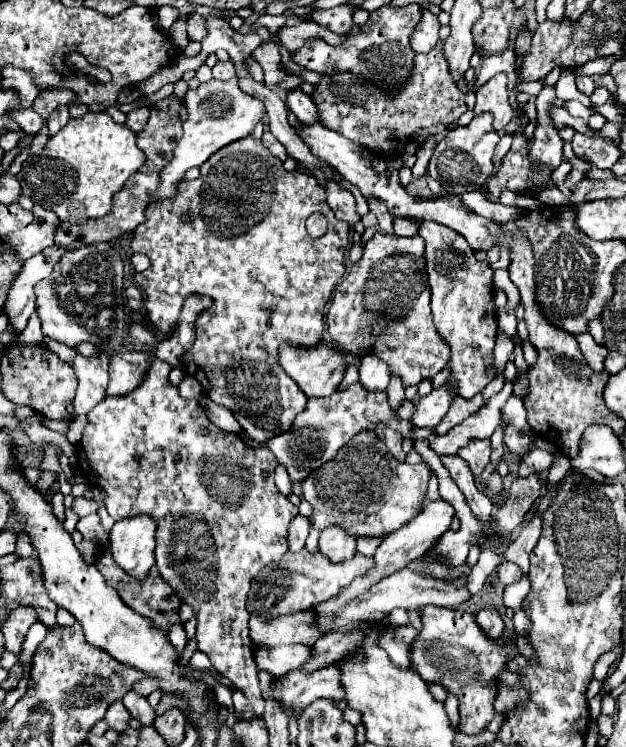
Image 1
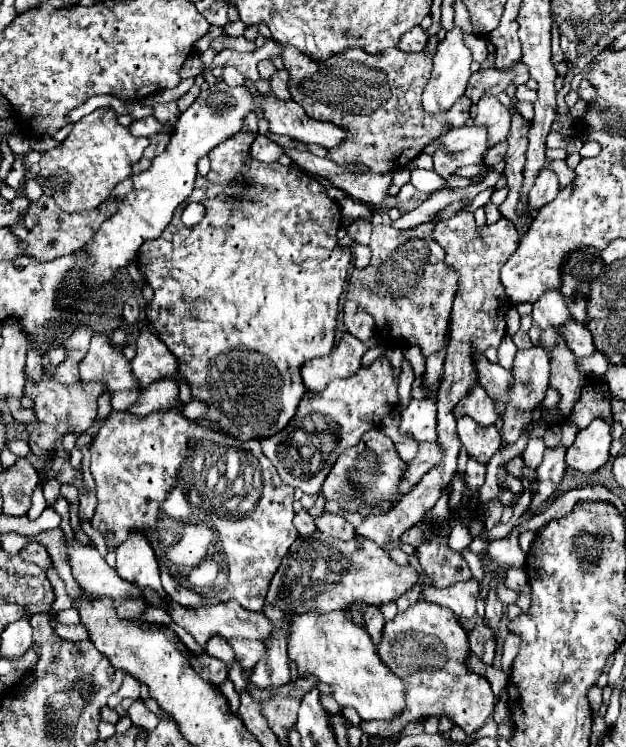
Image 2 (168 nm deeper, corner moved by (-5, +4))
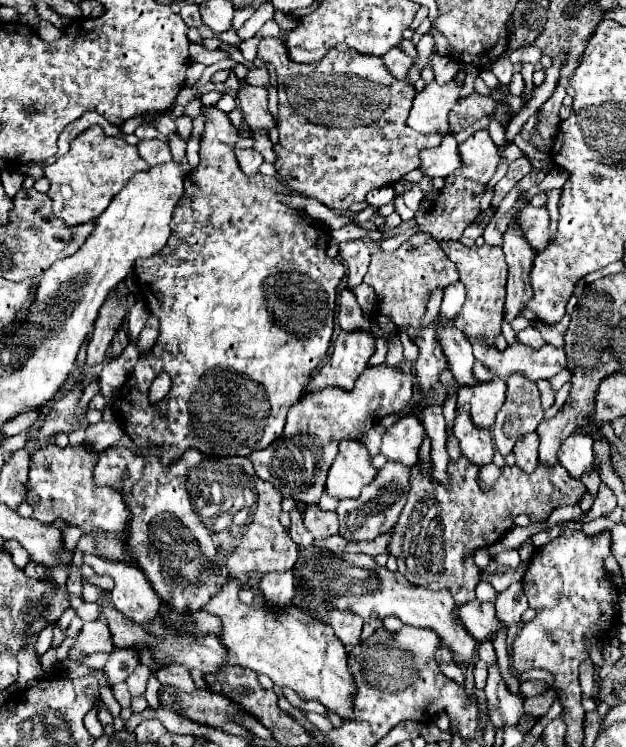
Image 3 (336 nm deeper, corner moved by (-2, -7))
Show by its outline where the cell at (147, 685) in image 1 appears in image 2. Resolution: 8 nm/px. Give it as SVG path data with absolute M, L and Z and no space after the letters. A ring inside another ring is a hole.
M126 675L124 677L124 683L122 683L122 687L120 687L120 691L110 699L110 701L114 701L114 705L120 701L120 699L140 699L140 681L136 681L132 675Z

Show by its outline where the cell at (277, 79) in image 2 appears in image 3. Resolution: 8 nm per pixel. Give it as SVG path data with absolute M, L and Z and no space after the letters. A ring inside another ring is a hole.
M251 68L245 82L253 84L253 86L263 86L263 88L271 86L271 78L269 78L269 72L265 68Z

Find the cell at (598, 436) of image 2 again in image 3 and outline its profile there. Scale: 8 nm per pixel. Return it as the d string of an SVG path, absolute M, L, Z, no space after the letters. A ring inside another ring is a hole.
M583 434L569 436L559 450L559 462L573 478L581 478L581 474L585 474L585 470L595 464L593 438Z

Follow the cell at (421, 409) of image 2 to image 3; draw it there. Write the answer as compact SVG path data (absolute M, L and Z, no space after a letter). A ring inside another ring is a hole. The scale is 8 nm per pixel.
M405 416L397 424L393 424L381 442L381 454L389 460L399 460L407 466L417 464L419 448L425 440L425 428L415 416Z

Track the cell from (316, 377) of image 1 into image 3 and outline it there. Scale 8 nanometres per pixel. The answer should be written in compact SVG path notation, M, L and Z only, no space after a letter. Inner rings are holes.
M341 332L333 345L331 362L327 362L307 384L305 390L337 386L351 390L359 374L367 368L371 354L375 352L375 340L369 332Z

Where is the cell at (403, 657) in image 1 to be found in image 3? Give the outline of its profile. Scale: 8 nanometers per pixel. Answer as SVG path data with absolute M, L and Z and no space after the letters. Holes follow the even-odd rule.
M333 612L331 618L327 620L327 624L333 626L335 636L345 644L345 648L361 644L361 618L357 614Z

